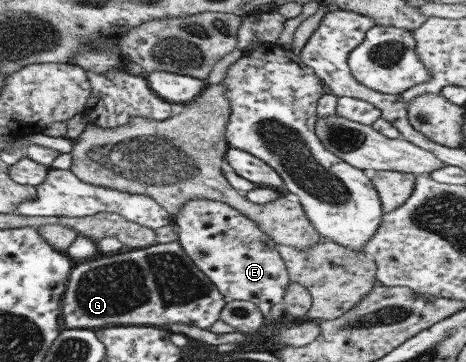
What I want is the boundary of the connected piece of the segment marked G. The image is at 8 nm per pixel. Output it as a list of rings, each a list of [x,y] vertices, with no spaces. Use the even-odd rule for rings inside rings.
[[[177,242],[155,243],[151,246],[130,249],[129,252],[102,255],[84,262],[76,262],[68,287],[63,295],[61,321],[68,329],[97,329],[114,326],[166,327],[169,323],[188,323],[200,329],[210,329],[218,319],[228,300],[212,281],[196,268],[196,264]]]

